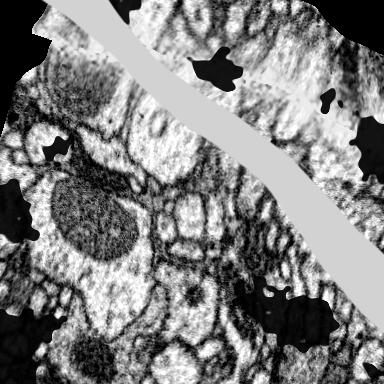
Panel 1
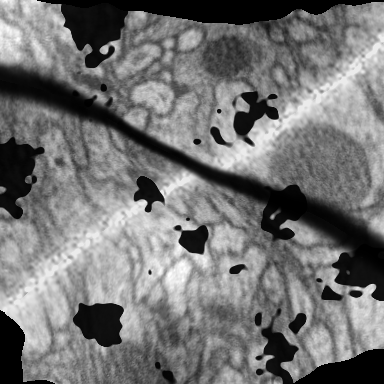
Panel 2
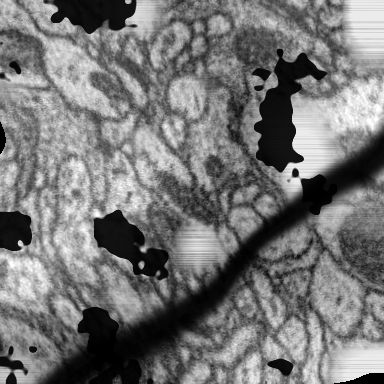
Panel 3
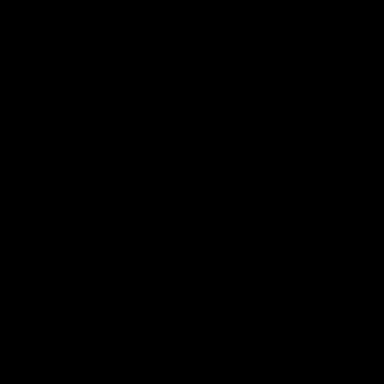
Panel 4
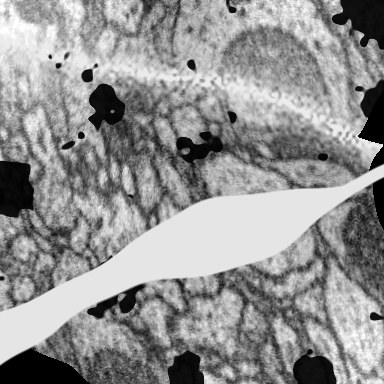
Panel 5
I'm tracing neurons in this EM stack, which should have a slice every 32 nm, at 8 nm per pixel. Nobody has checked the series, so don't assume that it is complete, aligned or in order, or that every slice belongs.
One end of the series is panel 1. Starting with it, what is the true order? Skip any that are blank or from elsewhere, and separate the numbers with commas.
1, 5, 2, 3

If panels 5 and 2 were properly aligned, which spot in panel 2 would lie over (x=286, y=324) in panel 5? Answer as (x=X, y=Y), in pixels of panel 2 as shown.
(x=304, y=291)

